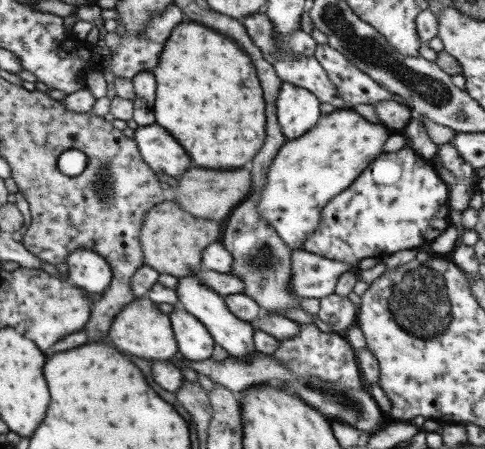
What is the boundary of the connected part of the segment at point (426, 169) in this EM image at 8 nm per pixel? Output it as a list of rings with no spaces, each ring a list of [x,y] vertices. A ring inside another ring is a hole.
[[[404,147],[399,152],[379,154],[360,174],[360,177],[356,178],[355,182],[352,182],[352,185],[350,185],[346,190],[343,190],[340,194],[337,194],[330,202],[328,202],[328,204],[326,204],[326,206],[324,206],[321,210],[321,217],[316,230],[314,230],[314,232],[308,236],[308,240],[302,244],[302,249],[330,260],[347,262],[350,266],[354,266],[354,270],[358,270],[359,262],[364,258],[380,258],[401,250],[416,250],[421,248],[423,245],[434,243],[436,238],[440,237],[440,234],[450,226],[449,214],[451,212],[451,208],[449,207],[448,199],[449,186],[441,180],[439,174],[432,165],[428,164],[419,154],[416,154],[412,148]]]

